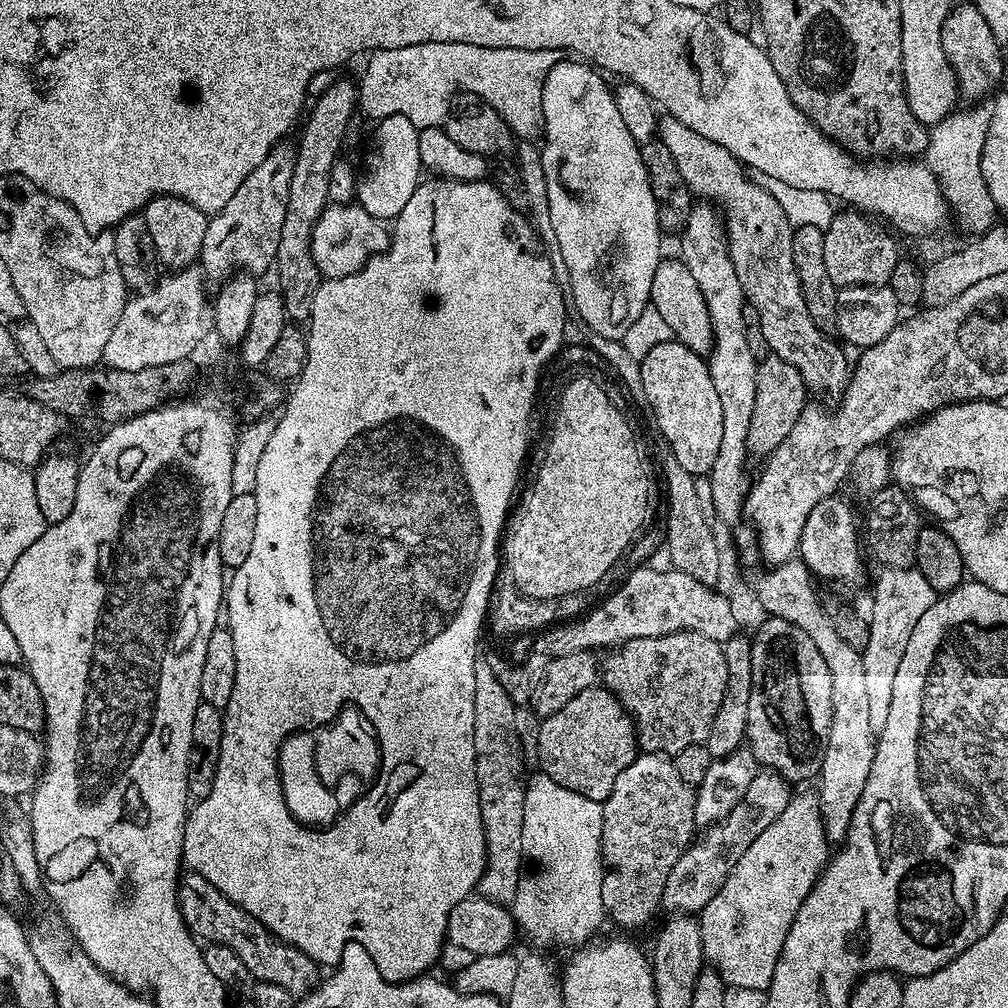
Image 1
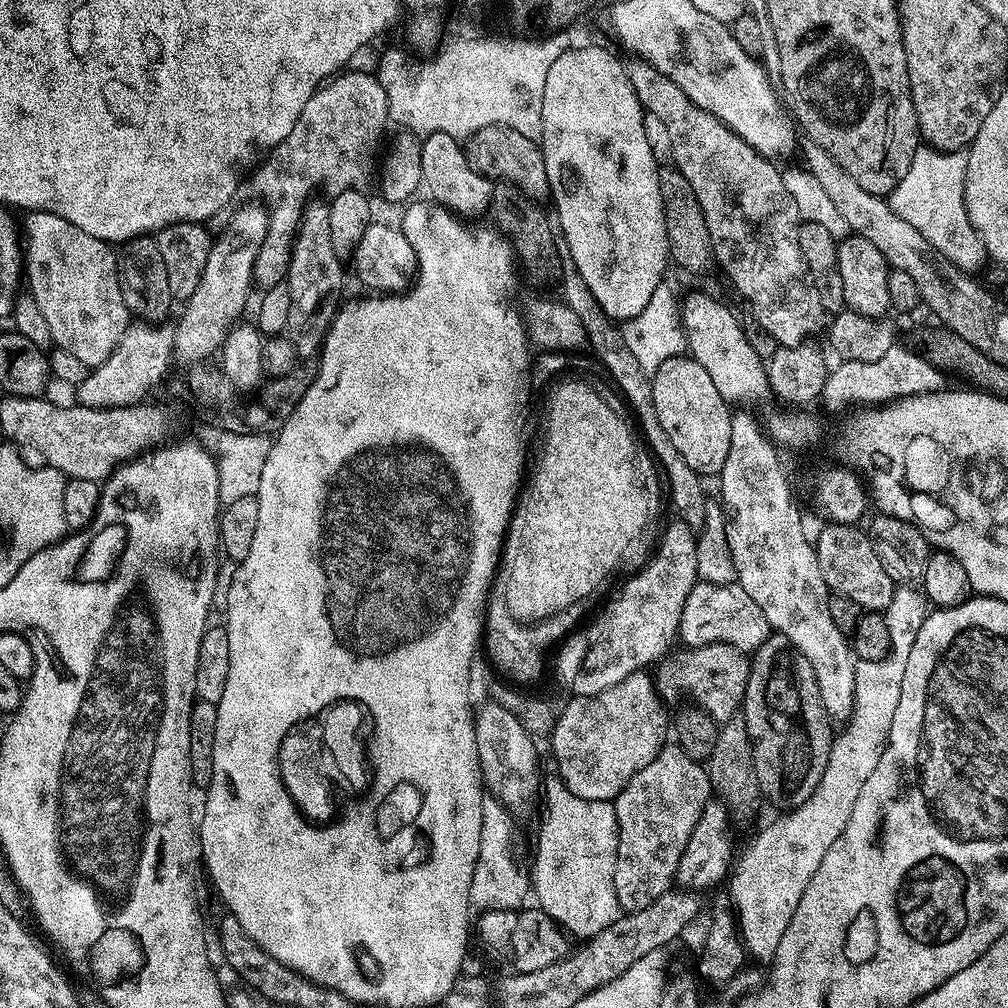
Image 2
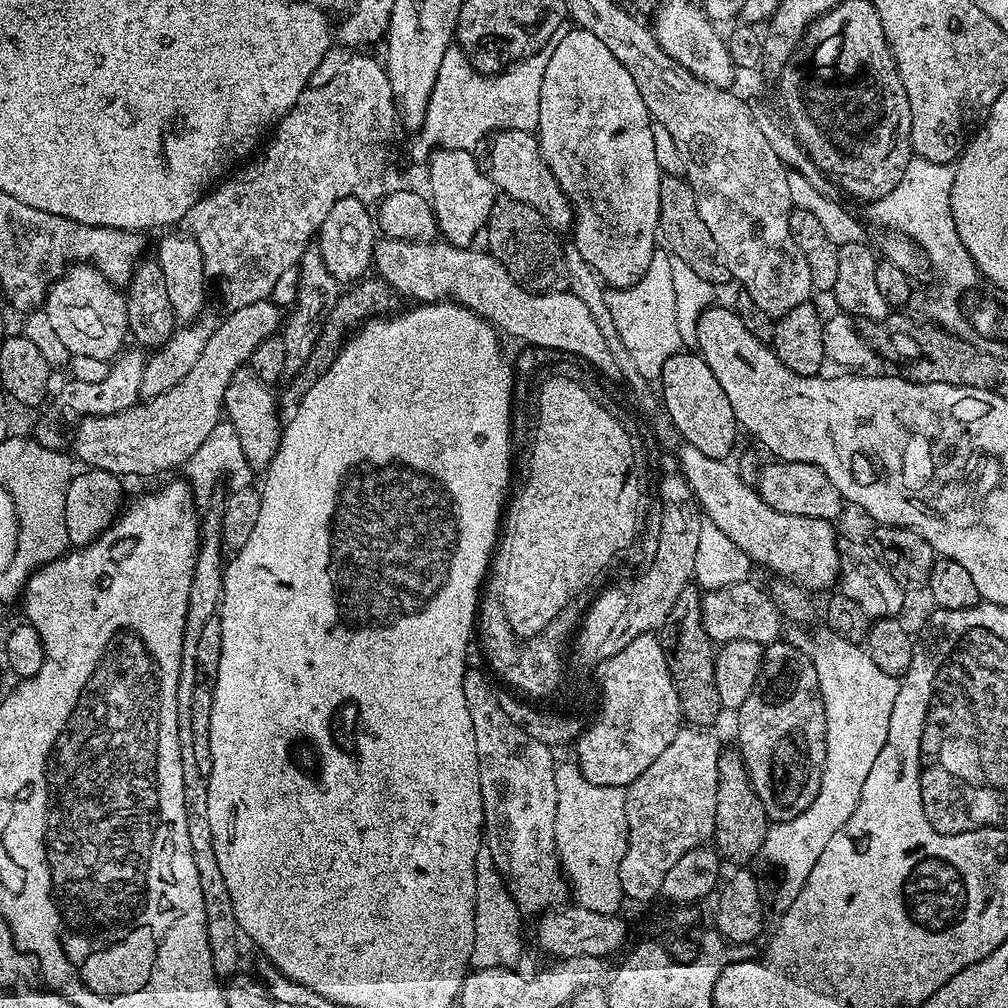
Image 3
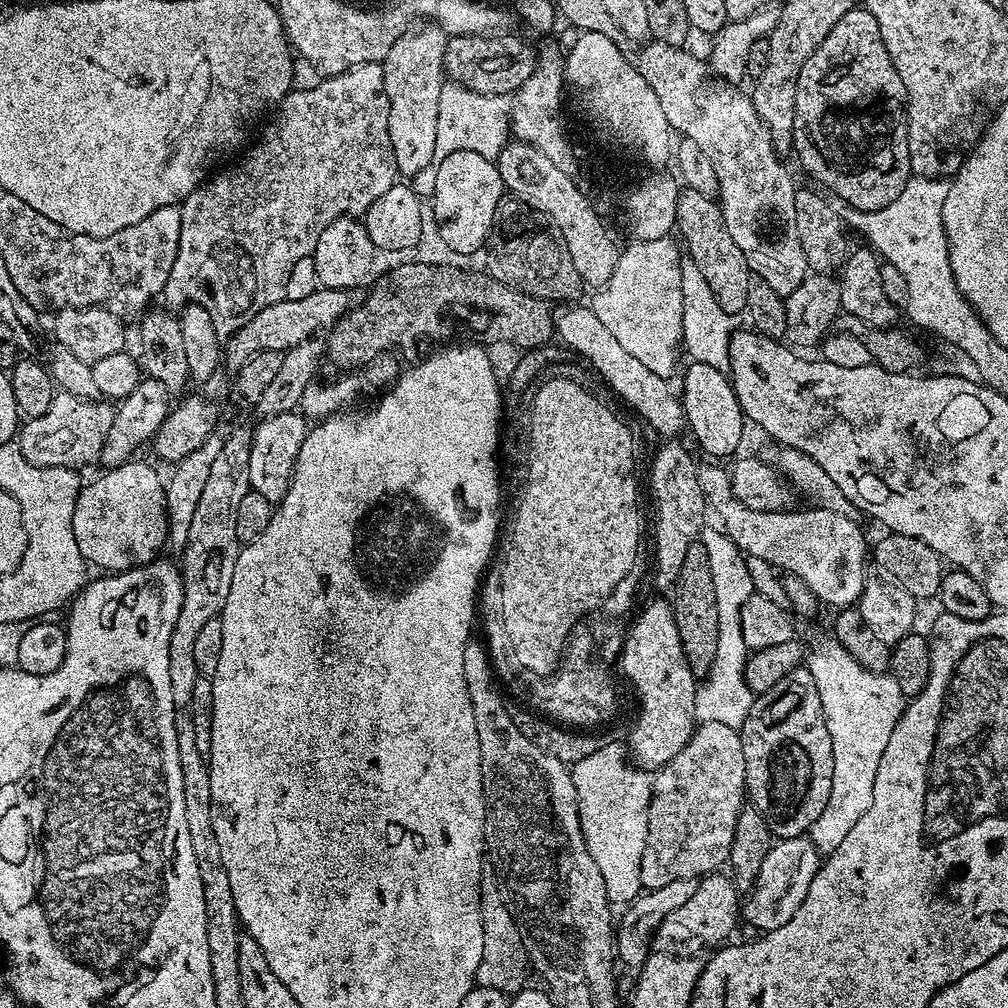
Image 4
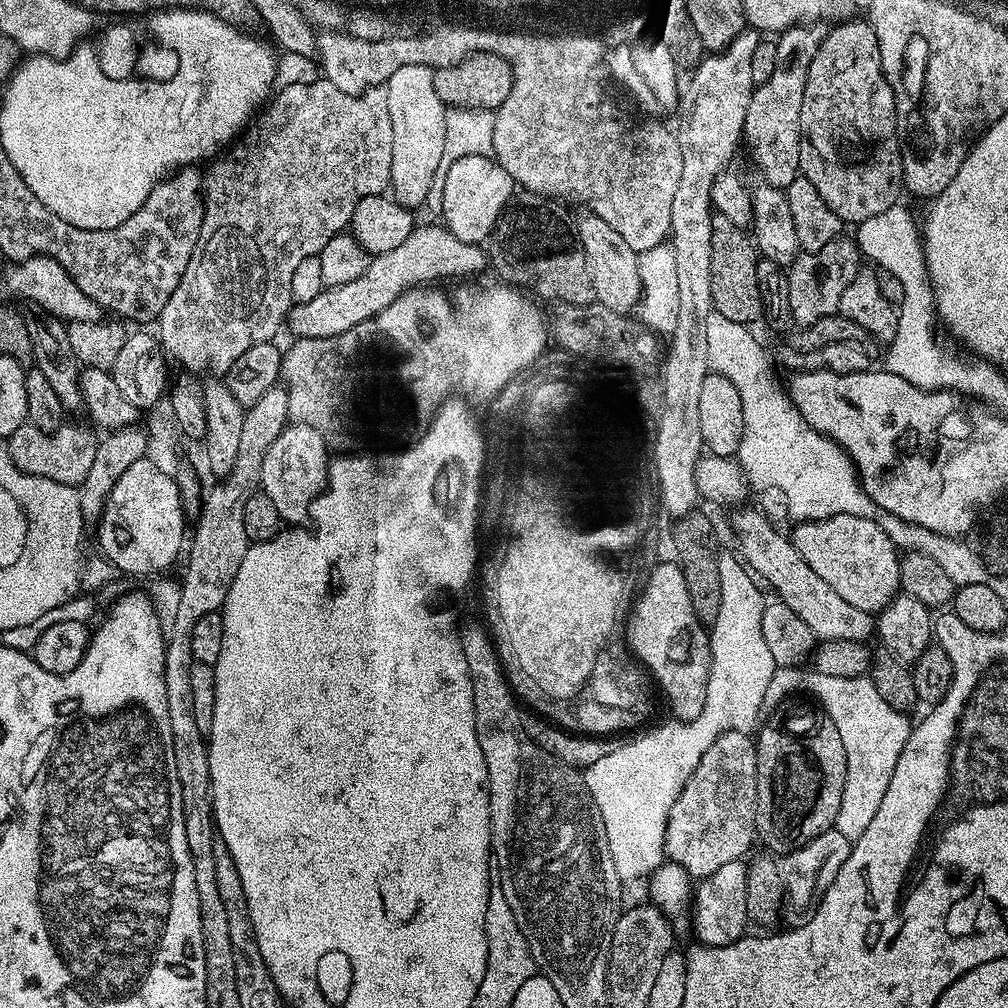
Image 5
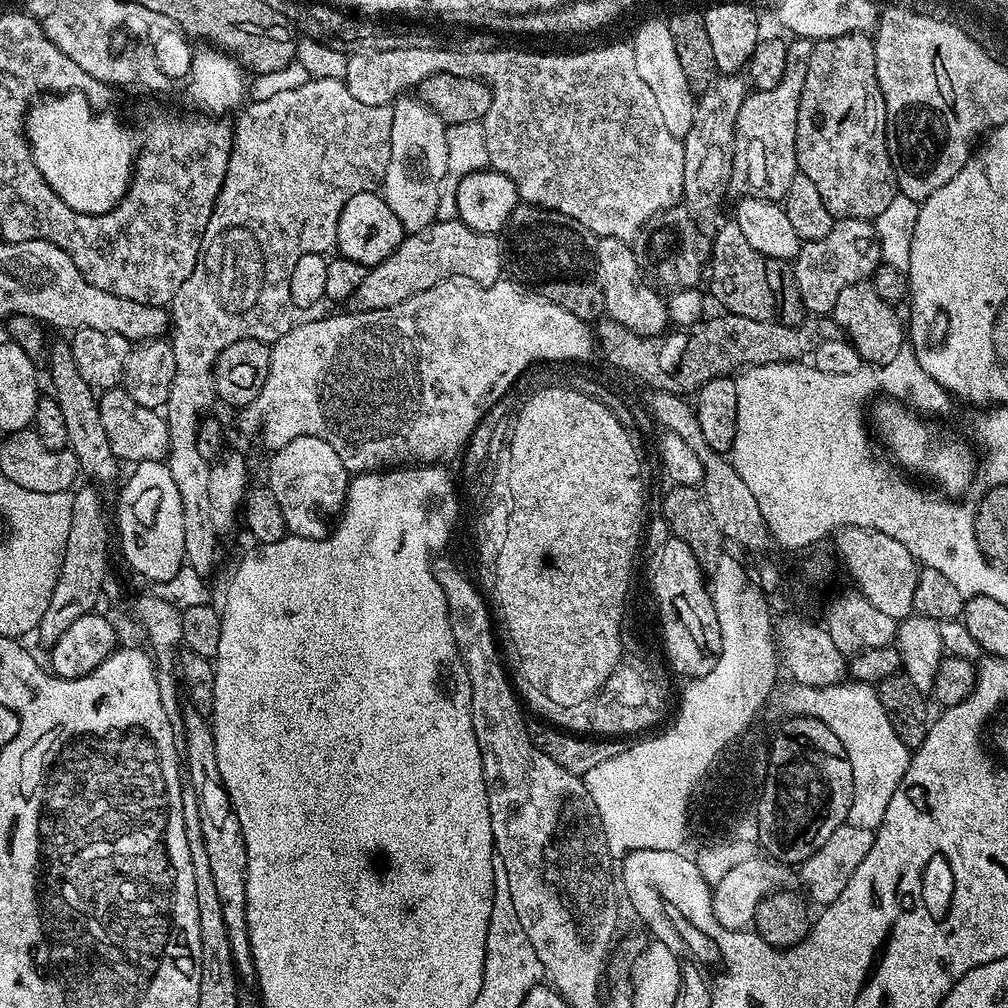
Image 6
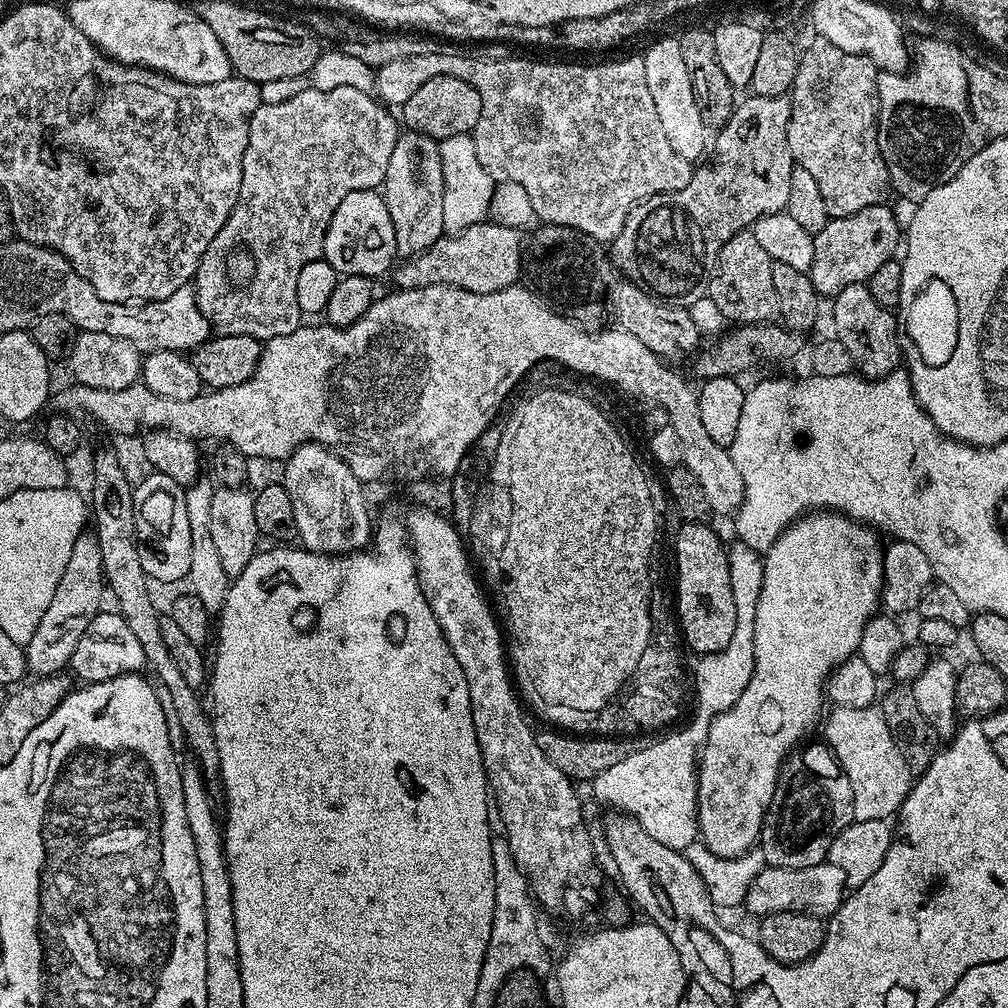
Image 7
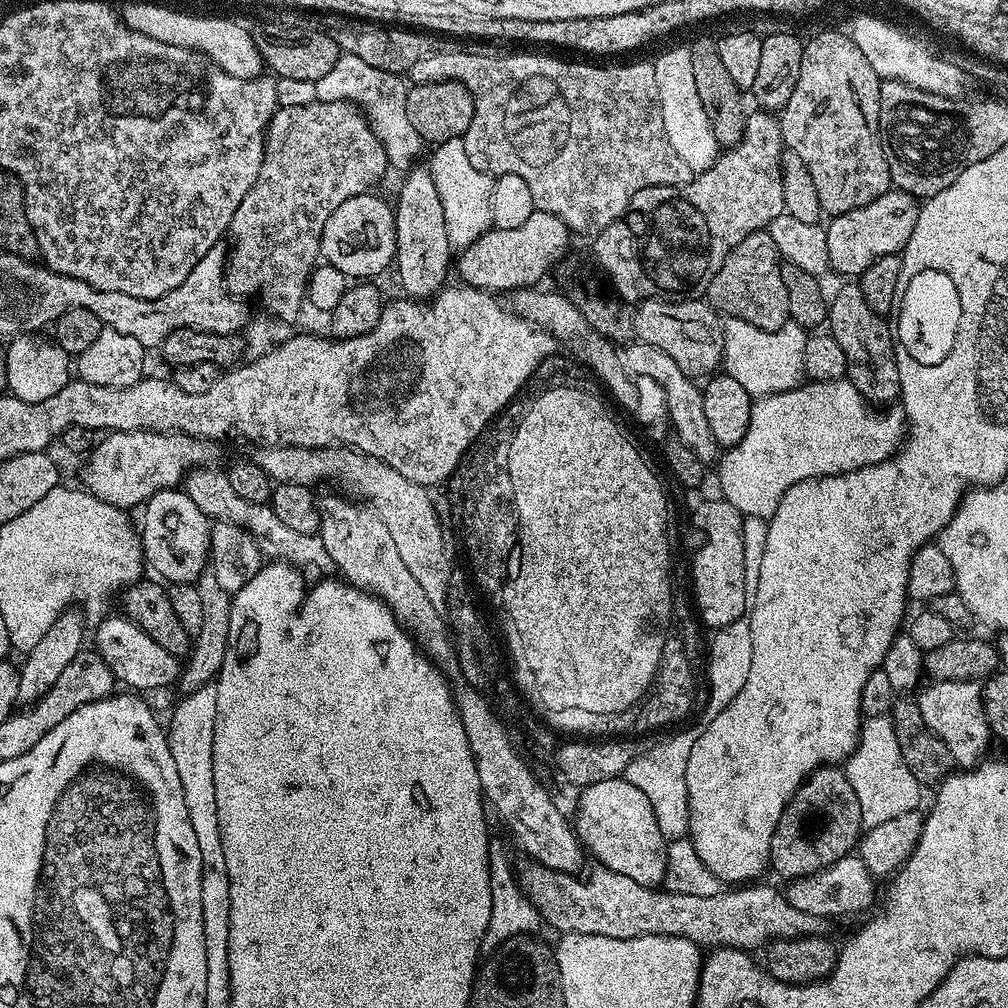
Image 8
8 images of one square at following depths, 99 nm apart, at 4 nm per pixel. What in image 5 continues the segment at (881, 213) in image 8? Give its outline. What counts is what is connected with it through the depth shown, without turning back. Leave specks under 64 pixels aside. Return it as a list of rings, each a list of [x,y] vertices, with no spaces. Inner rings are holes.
[[[837,238],[826,242],[822,250],[800,252],[796,259],[787,265],[788,309],[792,315],[793,325],[813,324],[818,322],[818,318],[839,313],[842,293],[846,286],[850,286],[850,282],[854,282],[862,267],[862,253],[857,248],[855,239],[844,239]]]

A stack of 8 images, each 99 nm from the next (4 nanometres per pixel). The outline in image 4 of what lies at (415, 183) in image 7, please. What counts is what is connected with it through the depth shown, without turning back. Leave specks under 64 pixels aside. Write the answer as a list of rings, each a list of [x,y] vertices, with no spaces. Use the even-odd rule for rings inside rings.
[[[439,26],[426,27],[430,28],[421,27],[419,30],[411,30],[398,38],[396,44],[382,61],[384,81],[386,82],[386,98],[390,102],[390,142],[394,146],[396,170],[401,177],[418,175],[428,163],[431,165],[438,156],[436,151],[438,94],[442,94],[442,86],[446,82],[444,48],[448,45],[448,36],[444,29]]]

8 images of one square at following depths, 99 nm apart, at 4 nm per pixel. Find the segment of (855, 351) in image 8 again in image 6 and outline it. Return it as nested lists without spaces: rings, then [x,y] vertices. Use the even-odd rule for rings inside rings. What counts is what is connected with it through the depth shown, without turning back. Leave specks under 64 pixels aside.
[[[860,280],[838,294],[838,302],[834,302],[830,315],[834,322],[838,322],[841,333],[852,343],[854,350],[858,350],[861,361],[871,366],[891,362],[898,355],[898,350],[906,347],[906,324],[903,319],[900,321],[896,311],[868,280]]]

